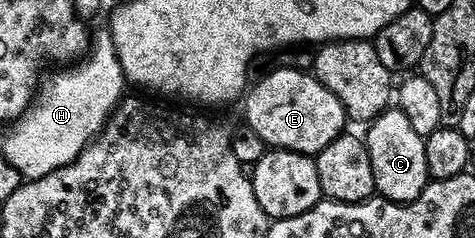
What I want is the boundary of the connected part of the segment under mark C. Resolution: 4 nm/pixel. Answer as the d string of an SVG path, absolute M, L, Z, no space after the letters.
M386 108L368 123L366 134L363 134L363 141L367 148L367 156L371 160L371 172L375 176L377 185L376 193L383 198L389 198L392 202L413 202L423 192L426 182L430 181L427 172L427 152L425 151L425 139L415 128L411 128L411 123L407 121L407 116L396 108Z

